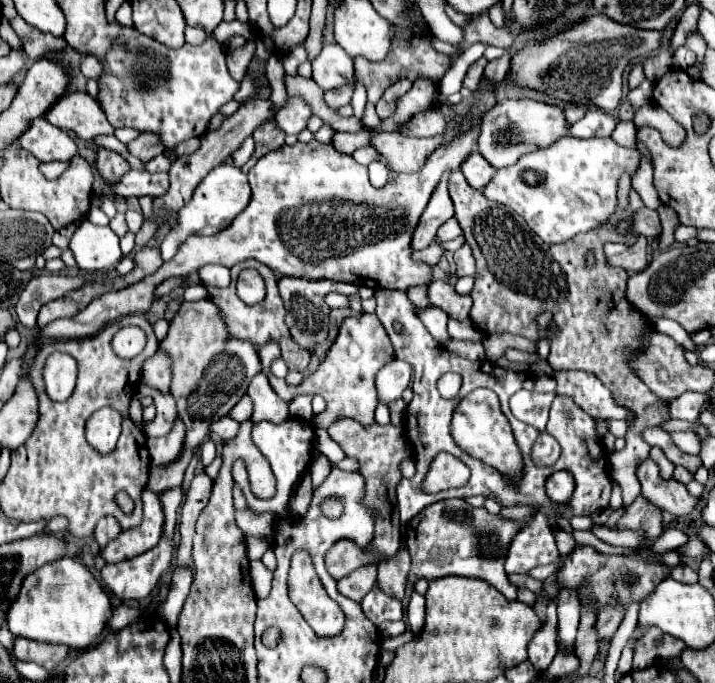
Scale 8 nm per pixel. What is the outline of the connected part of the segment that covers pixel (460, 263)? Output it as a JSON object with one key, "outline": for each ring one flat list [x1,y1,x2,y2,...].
{"outline":[[461,245,455,253,455,265,457,265,457,277,463,277,463,275,475,275,475,259,471,255,471,249,469,245]]}

